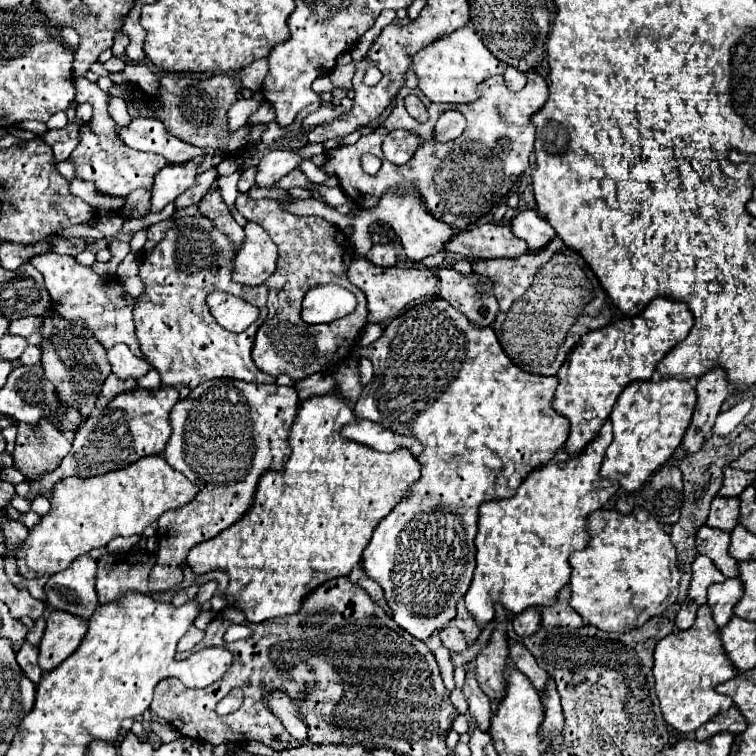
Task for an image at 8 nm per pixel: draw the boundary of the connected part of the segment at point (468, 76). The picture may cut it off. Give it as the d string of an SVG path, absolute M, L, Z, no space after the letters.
M461 27L461 31L453 31L447 37L433 41L431 45L417 51L413 57L411 69L417 73L419 89L433 103L471 103L477 99L477 83L485 81L491 75L503 75L505 65L497 61L483 41L477 37L473 27Z

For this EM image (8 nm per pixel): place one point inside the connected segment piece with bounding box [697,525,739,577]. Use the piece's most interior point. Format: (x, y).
(713, 543)

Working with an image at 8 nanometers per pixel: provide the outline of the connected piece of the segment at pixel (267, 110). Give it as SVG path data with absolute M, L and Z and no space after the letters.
M263 103L255 115L251 115L249 123L267 123L267 121L273 121L273 107L269 103Z

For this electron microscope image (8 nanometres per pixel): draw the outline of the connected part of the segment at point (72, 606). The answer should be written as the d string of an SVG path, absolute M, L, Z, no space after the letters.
M81 555L65 571L51 575L45 585L49 607L89 619L99 605L95 593L95 569L95 559Z

